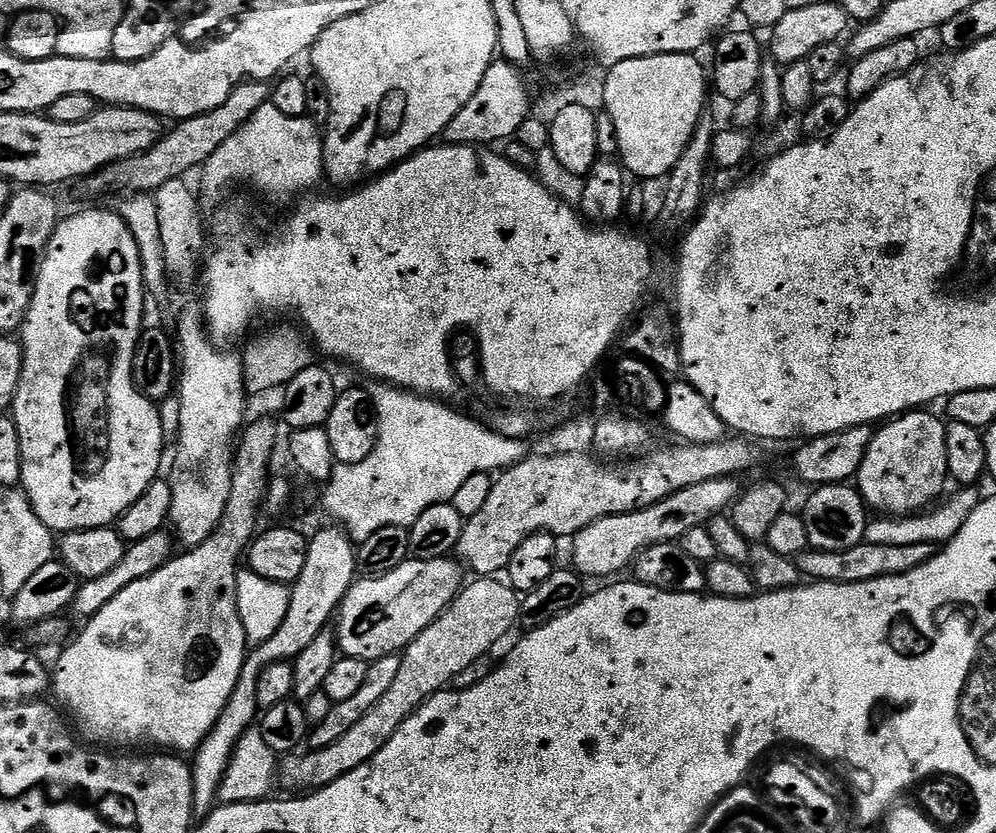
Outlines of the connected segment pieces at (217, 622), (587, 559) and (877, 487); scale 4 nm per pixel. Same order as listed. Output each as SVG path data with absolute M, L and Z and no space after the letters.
M256 420L252 425L249 423L243 429L242 435L238 440L238 447L234 452L234 459L231 461L233 485L230 486L230 498L226 501L225 512L222 514L221 521L217 528L210 534L208 540L204 540L197 548L188 548L184 553L173 555L168 563L163 564L154 574L142 578L138 582L130 582L126 590L122 590L98 614L94 614L91 620L83 625L84 629L80 632L80 637L61 654L56 660L56 669L53 667L50 672L50 688L56 696L72 711L74 719L80 723L80 728L92 740L97 740L97 745L108 746L104 744L157 744L157 749L171 750L176 754L195 753L201 742L210 734L214 722L218 722L218 714L226 706L230 694L234 694L234 686L238 682L238 674L244 665L244 658L249 651L250 645L244 627L242 618L238 614L236 605L236 574L238 565L242 557L247 553L249 544L252 543L257 535L256 518L268 489L270 475L268 476L268 467L272 464L272 451L276 448L276 424L272 420Z
M730 476L698 482L662 498L662 502L648 508L602 518L586 526L586 530L571 537L571 567L584 578L612 576L623 568L631 569L635 565L636 557L641 556L650 546L677 543L690 530L705 527L709 523L707 520L714 519L719 512L727 513L742 491L741 485L736 483Z
M931 411L906 412L903 416L895 417L875 429L870 446L866 450L866 458L862 458L862 466L854 477L855 487L873 513L893 518L920 514L945 495L944 483L949 483L950 480L946 462L946 424L943 419L940 421L928 412Z

